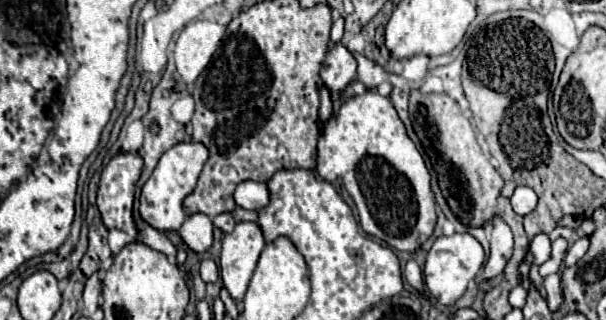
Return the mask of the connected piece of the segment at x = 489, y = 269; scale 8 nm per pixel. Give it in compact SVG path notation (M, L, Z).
M501 216L493 218L493 234L489 242L491 242L489 260L485 262L483 272L477 276L477 282L501 274L513 256L513 232Z

